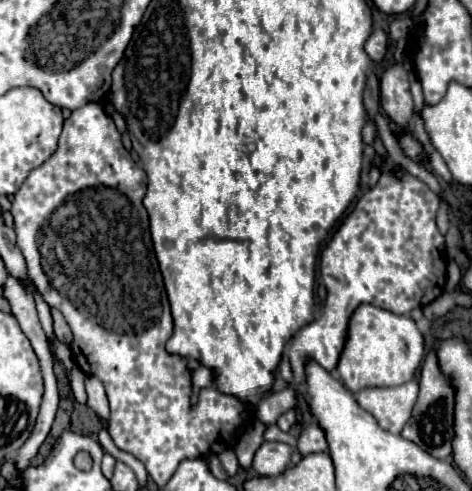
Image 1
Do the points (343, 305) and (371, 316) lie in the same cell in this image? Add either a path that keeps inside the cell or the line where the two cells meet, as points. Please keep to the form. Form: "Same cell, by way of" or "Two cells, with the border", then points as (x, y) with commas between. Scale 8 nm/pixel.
Two cells, with the border (333, 373), (346, 341), (350, 316), (360, 304), (376, 305), (384, 310), (394, 312), (394, 314), (410, 314)

